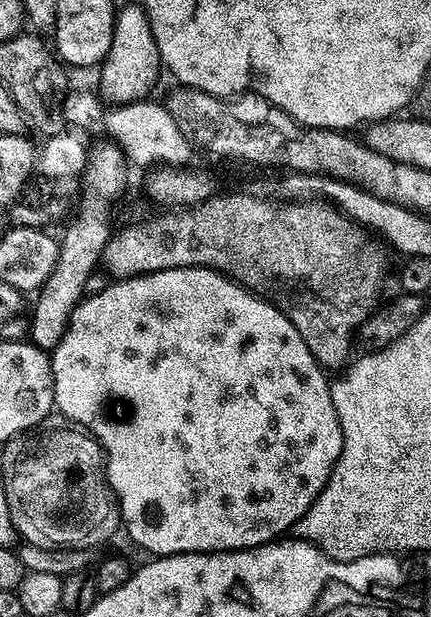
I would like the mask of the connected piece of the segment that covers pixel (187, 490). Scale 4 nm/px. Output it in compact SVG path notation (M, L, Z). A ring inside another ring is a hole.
M181 267L180 269L162 269L156 273L141 273L138 277L125 277L110 282L112 285L104 287L100 293L92 292L84 296L83 300L76 305L71 313L67 324L67 330L59 340L59 346L53 351L51 357L51 370L53 371L53 391L55 392L55 409L63 412L68 417L68 422L74 423L80 430L86 431L99 442L105 458L107 470L107 482L111 484L112 491L119 501L119 516L122 528L127 529L131 541L140 545L147 555L158 555L161 557L172 557L174 553L226 553L232 549L255 549L258 545L269 545L272 541L282 538L283 533L294 530L295 524L309 511L309 507L321 495L321 491L327 485L329 475L341 455L343 436L341 435L341 423L337 419L337 411L333 407L333 395L331 394L331 381L322 365L313 359L309 347L305 347L305 339L301 339L301 331L293 327L291 320L286 317L279 308L266 301L263 297L243 288L238 281L231 280L226 273L219 273L215 269L203 269L197 267Z

